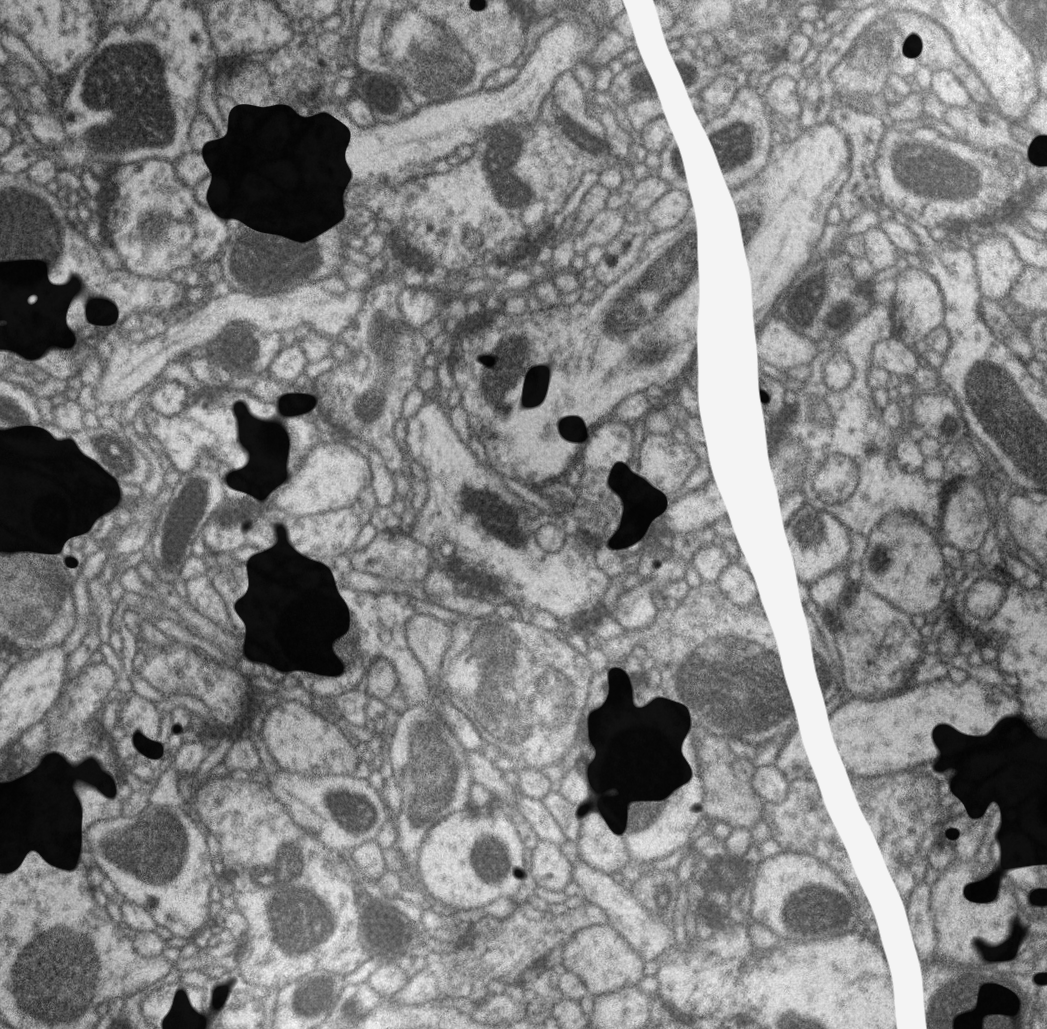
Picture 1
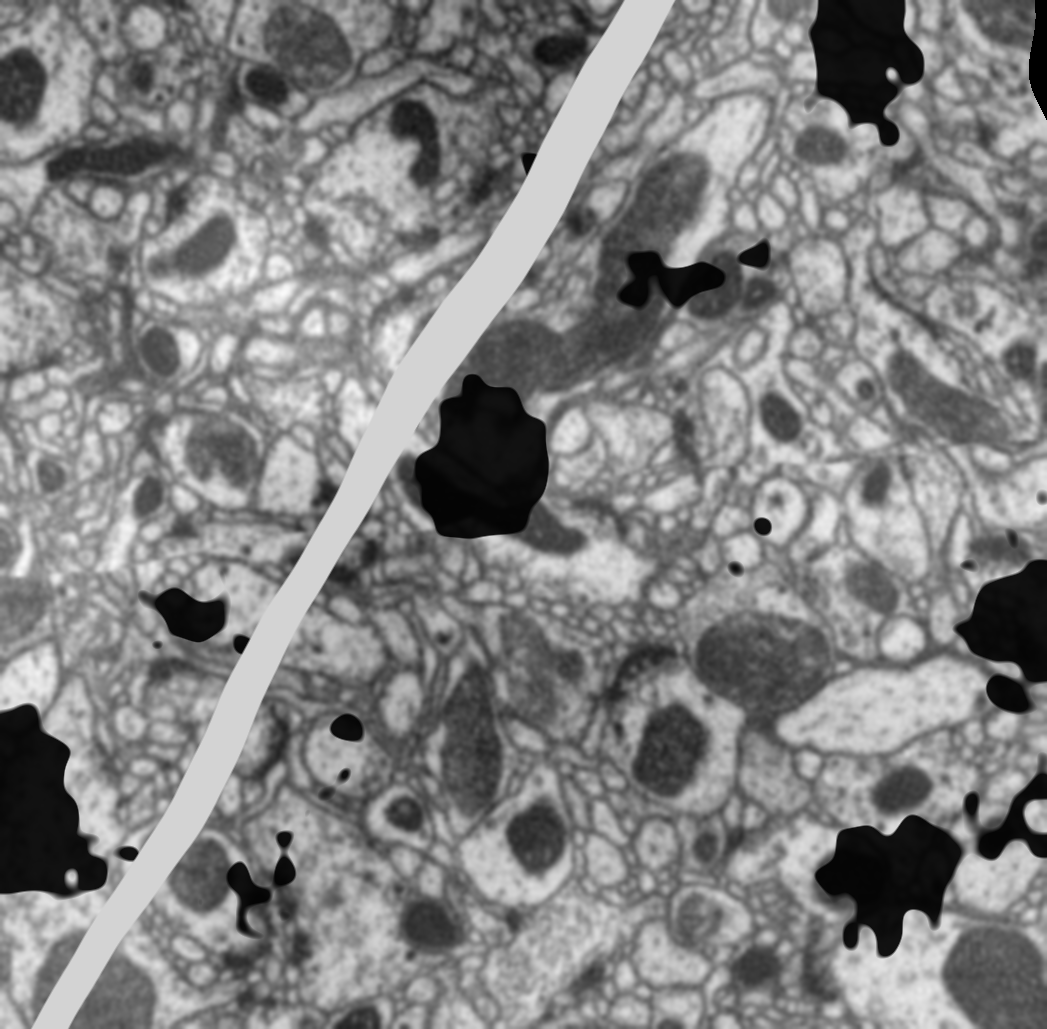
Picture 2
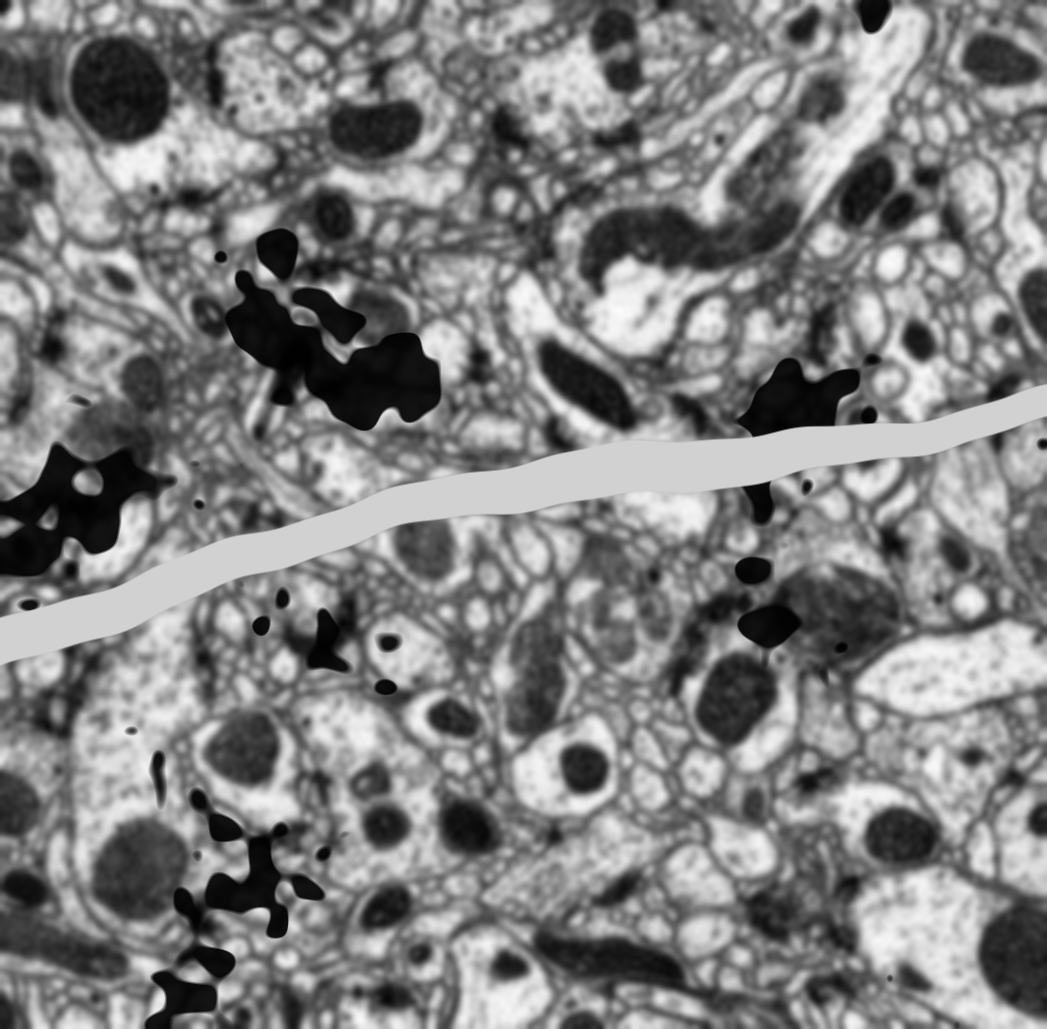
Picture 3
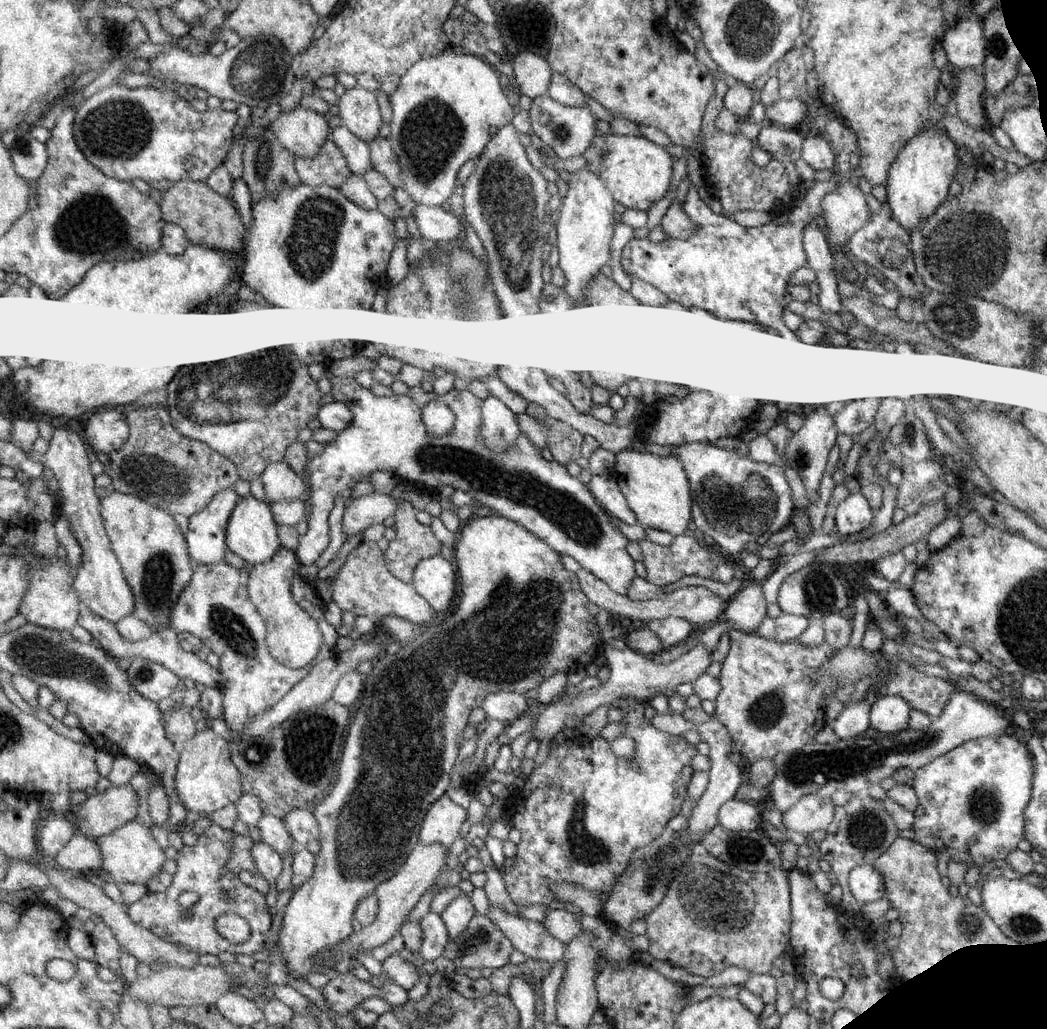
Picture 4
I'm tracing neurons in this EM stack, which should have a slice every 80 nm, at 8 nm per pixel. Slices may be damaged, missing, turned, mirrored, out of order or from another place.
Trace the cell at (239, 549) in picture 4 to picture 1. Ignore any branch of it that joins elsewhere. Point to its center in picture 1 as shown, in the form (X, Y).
(815, 544)

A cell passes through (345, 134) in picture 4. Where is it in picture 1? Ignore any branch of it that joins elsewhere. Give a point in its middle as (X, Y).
(547, 828)

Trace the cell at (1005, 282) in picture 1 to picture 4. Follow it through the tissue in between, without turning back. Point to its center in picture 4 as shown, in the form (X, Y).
(131, 854)

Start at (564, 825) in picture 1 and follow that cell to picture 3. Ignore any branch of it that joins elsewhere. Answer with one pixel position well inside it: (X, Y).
(674, 737)

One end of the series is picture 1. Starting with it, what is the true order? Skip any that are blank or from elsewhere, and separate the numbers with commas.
1, 3, 2, 4

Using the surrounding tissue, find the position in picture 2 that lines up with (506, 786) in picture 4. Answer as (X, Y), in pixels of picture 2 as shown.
(496, 196)

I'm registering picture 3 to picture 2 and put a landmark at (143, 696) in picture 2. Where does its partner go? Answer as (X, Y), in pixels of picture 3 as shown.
(247, 589)

